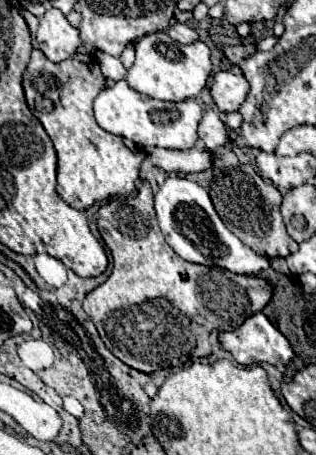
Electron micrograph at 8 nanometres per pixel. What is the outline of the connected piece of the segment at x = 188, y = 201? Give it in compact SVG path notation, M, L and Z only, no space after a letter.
M169 175L165 183L155 193L155 211L159 227L165 235L165 241L171 245L171 249L191 263L201 265L215 265L229 269L233 273L247 273L257 275L259 271L269 267L269 261L257 253L253 253L247 245L243 245L231 229L225 227L225 223L219 219L209 193L199 187L197 183L191 183L187 179L181 179L177 175Z

